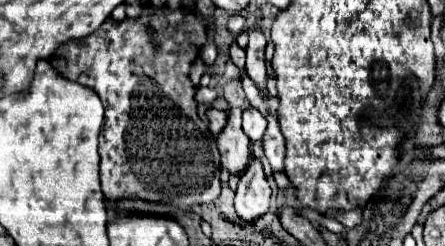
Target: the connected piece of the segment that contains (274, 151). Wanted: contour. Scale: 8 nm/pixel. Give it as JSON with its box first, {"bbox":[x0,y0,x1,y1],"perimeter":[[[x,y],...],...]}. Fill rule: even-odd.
{"bbox":[263,118,285,172],"perimeter":[[[269,118],[269,126],[267,126],[267,132],[263,136],[263,146],[265,146],[265,156],[267,156],[273,172],[283,172],[285,138],[283,138],[275,118]]]}

